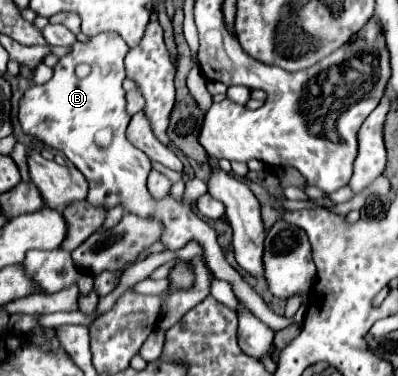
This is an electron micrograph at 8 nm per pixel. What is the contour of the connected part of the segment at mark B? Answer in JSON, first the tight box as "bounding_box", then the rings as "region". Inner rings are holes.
{"bounding_box":[20,33,307,331],"region":[[[100,33],[96,37],[90,37],[86,43],[74,43],[72,51],[64,57],[54,67],[54,77],[38,87],[30,87],[24,97],[20,99],[20,125],[24,133],[34,135],[36,139],[44,141],[46,145],[62,151],[88,179],[90,191],[88,191],[88,201],[92,205],[104,205],[106,209],[124,205],[126,211],[136,213],[136,215],[154,215],[162,219],[164,223],[164,233],[162,233],[162,243],[170,249],[176,251],[184,247],[190,239],[196,239],[204,251],[206,259],[212,265],[212,271],[218,279],[224,279],[232,285],[236,297],[246,303],[246,307],[268,327],[274,331],[284,329],[292,323],[302,324],[307,312],[307,305],[299,307],[296,314],[291,318],[280,317],[274,311],[266,307],[262,297],[240,277],[236,269],[232,269],[224,253],[216,241],[216,231],[202,221],[198,215],[190,213],[190,201],[196,199],[198,195],[208,193],[206,181],[200,179],[190,179],[186,183],[186,193],[184,193],[184,203],[176,203],[172,197],[166,197],[162,201],[154,201],[146,189],[146,177],[152,169],[150,159],[136,149],[132,143],[126,139],[126,129],[130,123],[130,113],[126,111],[126,91],[122,89],[122,81],[126,79],[126,69],[124,69],[124,57],[128,53],[128,45],[120,35],[112,33]]]}

